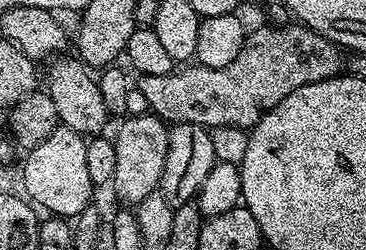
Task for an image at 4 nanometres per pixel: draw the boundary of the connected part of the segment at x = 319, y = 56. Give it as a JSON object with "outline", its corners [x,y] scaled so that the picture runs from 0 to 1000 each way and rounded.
{"outline":[[[754,100],[746,116],[699,116],[675,136],[667,184],[628,268],[587,276],[544,252],[484,272],[454,300],[391,300],[377,352],[399,392],[407,440],[454,492],[530,492],[571,524],[637,500],[686,520],[792,364],[836,332],[921,304],[934,276],[934,196],[902,156],[869,140],[839,100]]]}

